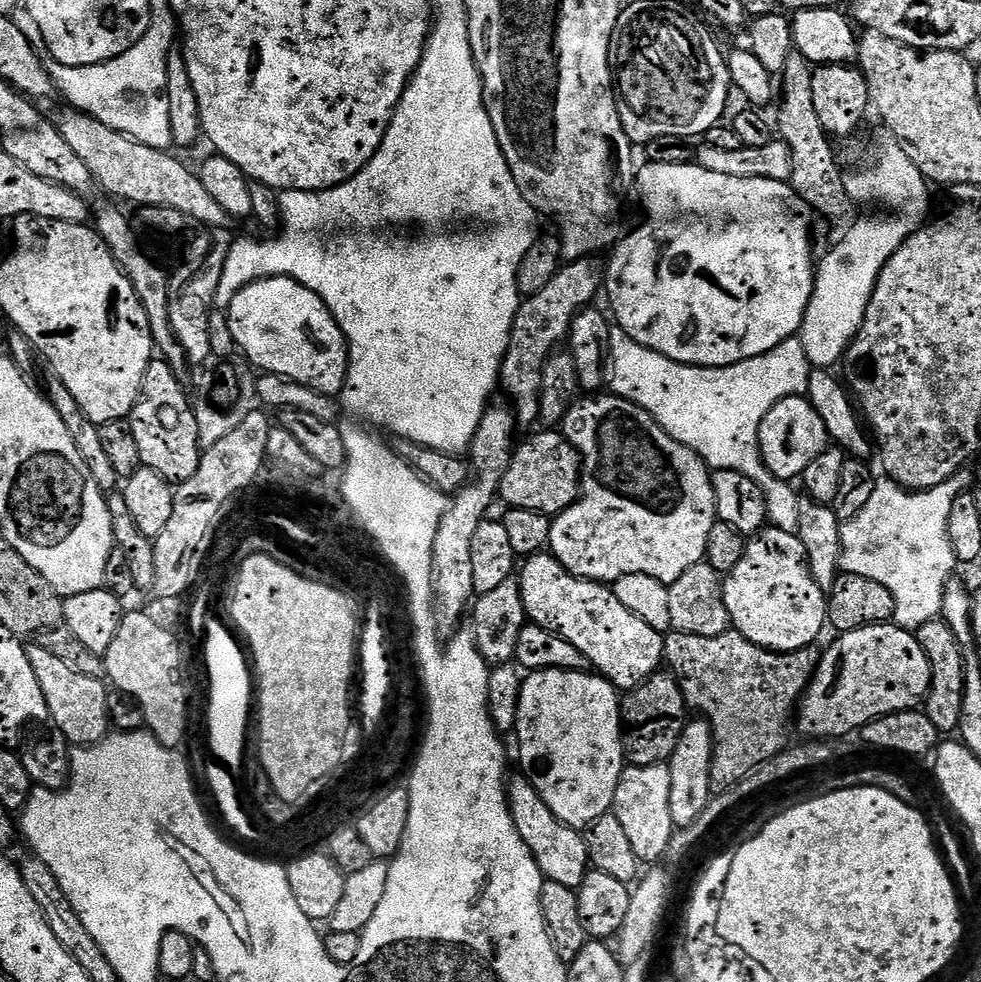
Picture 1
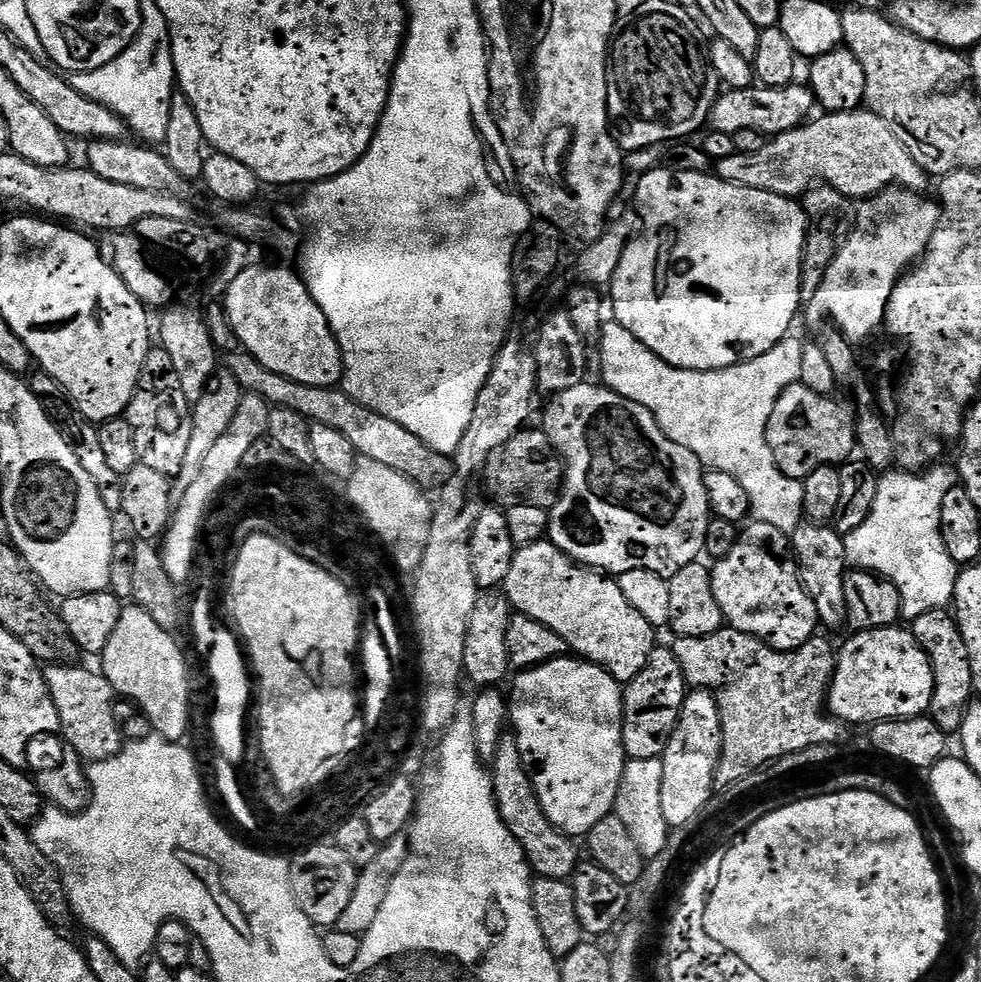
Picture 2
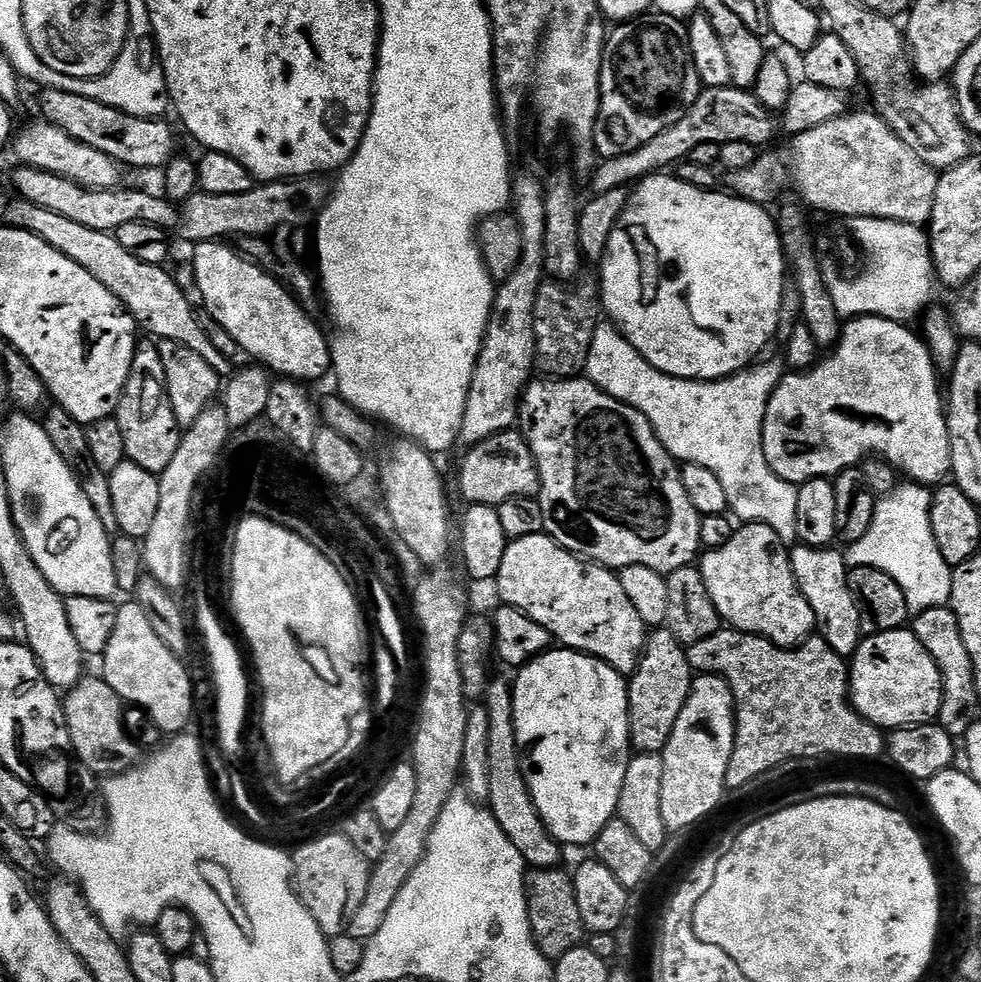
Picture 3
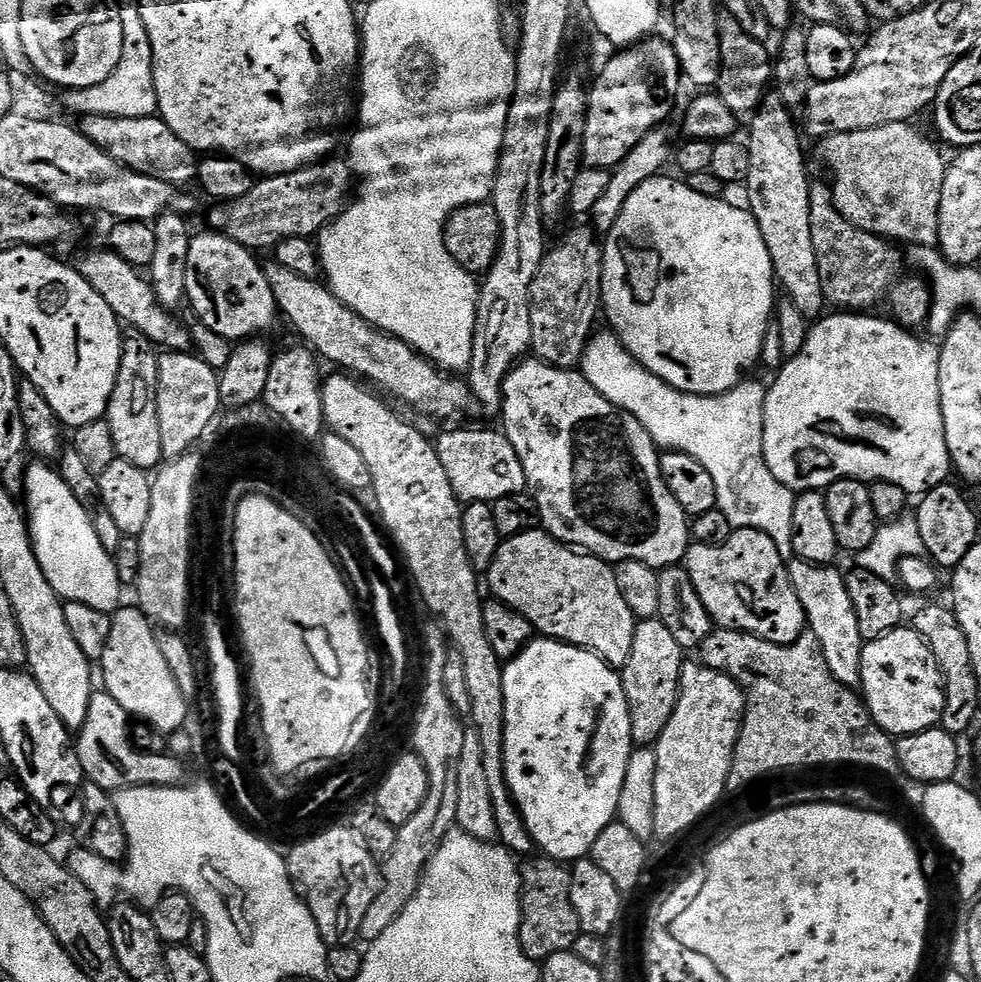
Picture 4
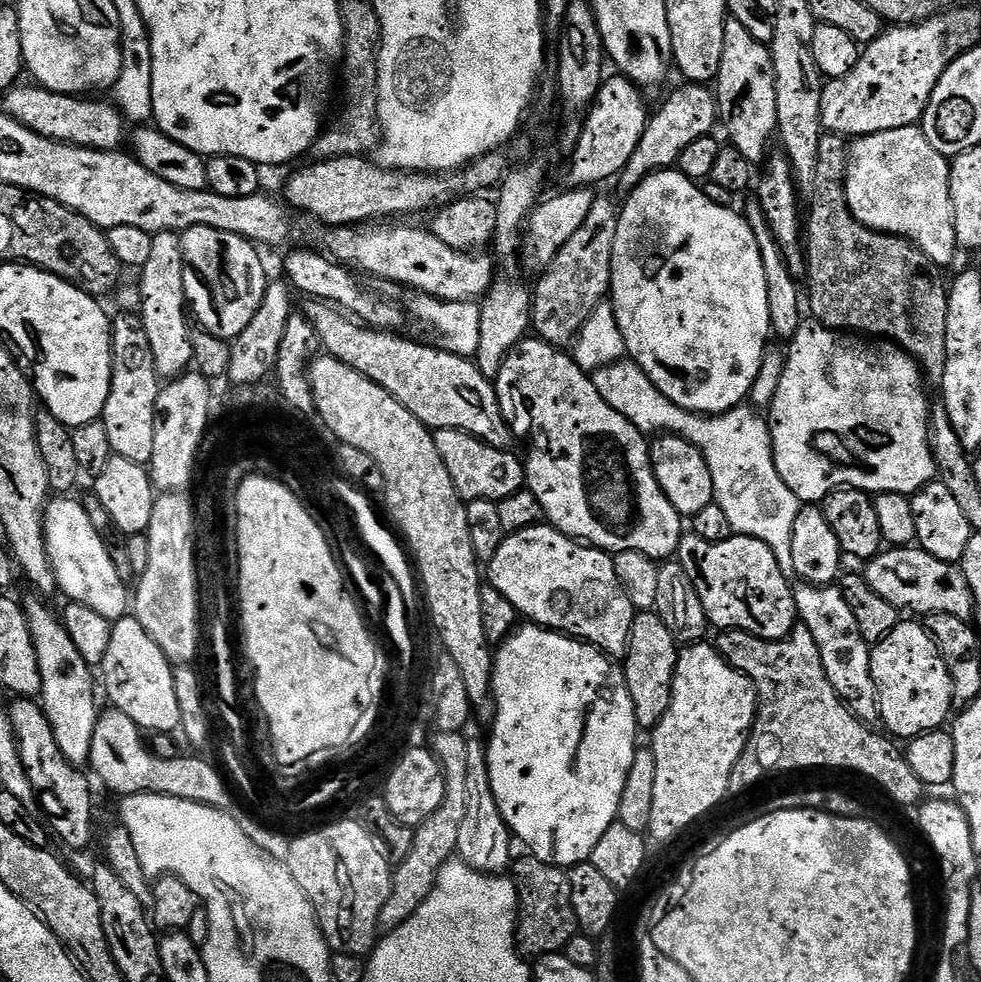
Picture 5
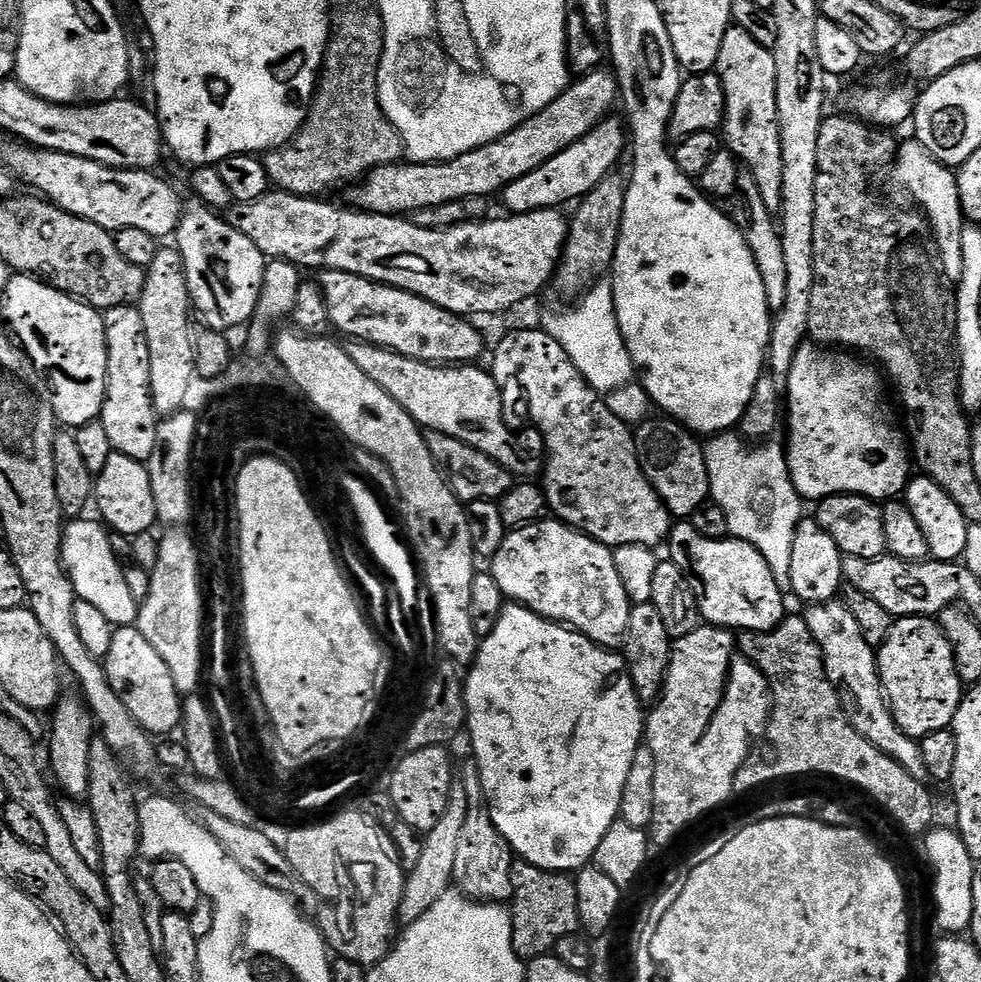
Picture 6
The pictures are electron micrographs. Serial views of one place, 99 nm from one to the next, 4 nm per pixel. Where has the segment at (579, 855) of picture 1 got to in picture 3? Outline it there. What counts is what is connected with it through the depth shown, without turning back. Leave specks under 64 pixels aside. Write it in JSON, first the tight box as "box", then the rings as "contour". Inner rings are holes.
{"box":[482,680,562,868],"contour":[[[504,680],[487,681],[482,697],[484,708],[490,718],[490,746],[488,747],[488,773],[490,774],[490,794],[486,801],[492,817],[502,826],[506,838],[514,842],[518,854],[522,854],[525,865],[533,868],[554,868],[561,863],[562,845],[546,830],[542,818],[528,793],[524,775],[520,769],[521,748],[516,741],[514,730],[514,698],[512,684]]]}

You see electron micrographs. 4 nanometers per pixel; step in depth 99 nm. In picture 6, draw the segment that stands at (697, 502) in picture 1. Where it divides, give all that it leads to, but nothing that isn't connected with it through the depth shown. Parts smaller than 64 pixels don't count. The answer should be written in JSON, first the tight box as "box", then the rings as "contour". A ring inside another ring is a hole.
{"box":[490,328,674,549],"contour":[[[528,328],[525,332],[512,332],[500,345],[496,348],[496,353],[492,356],[492,365],[490,371],[497,381],[516,380],[518,387],[524,391],[524,396],[528,399],[528,412],[532,415],[534,423],[540,427],[540,432],[544,435],[544,448],[548,451],[548,460],[542,464],[542,487],[544,496],[548,500],[548,506],[551,515],[555,519],[572,525],[573,528],[584,533],[585,536],[593,536],[600,544],[607,544],[609,548],[621,548],[627,544],[641,544],[647,548],[655,549],[656,544],[663,545],[667,541],[668,533],[674,523],[673,517],[670,515],[668,508],[658,498],[658,494],[650,486],[650,482],[642,474],[640,463],[636,457],[636,441],[634,432],[629,425],[624,424],[607,408],[605,401],[602,399],[601,393],[597,392],[584,380],[582,373],[575,368],[574,362],[567,356],[566,350],[555,341],[546,331]]]}

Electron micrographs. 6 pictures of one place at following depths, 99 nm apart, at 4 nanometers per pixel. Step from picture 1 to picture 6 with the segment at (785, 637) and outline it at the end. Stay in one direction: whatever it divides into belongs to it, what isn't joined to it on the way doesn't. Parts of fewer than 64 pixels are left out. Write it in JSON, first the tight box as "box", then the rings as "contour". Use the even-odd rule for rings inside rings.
{"box":[666,522,786,632],"contour":[[[691,522],[673,523],[666,541],[671,563],[686,574],[694,598],[698,598],[698,610],[709,625],[740,632],[769,632],[784,620],[786,594],[778,590],[766,558],[745,540],[702,538]]]}

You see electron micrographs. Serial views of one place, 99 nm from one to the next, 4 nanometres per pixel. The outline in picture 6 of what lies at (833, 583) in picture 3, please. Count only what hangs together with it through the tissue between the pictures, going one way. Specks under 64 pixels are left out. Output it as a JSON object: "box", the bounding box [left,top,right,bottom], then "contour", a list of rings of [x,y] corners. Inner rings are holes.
{"box":[802,599,928,781],"contour":[[[835,599],[826,604],[805,607],[802,615],[806,626],[810,626],[810,634],[814,634],[814,642],[818,642],[820,652],[824,655],[824,669],[840,694],[840,705],[850,726],[854,726],[854,730],[858,730],[866,742],[878,746],[882,754],[894,758],[894,762],[898,762],[906,774],[914,774],[914,778],[927,781],[928,771],[922,762],[919,743],[904,733],[898,722],[894,722],[892,710],[884,698],[877,649],[871,648],[866,638],[862,638],[862,630],[858,630],[858,622],[850,610],[846,610],[839,599]]]}

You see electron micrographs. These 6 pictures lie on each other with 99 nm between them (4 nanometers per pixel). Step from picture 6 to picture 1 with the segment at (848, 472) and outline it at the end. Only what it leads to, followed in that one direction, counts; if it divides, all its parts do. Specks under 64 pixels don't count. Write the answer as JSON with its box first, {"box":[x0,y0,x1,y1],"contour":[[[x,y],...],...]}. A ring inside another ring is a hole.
{"box":[760,396,830,482],"contour":[[[787,396],[786,399],[779,400],[760,423],[760,457],[778,480],[792,482],[795,481],[795,476],[796,479],[803,477],[806,466],[810,466],[810,462],[814,462],[814,458],[818,458],[818,454],[822,454],[828,447],[830,447],[830,437],[826,422],[804,396]]]}

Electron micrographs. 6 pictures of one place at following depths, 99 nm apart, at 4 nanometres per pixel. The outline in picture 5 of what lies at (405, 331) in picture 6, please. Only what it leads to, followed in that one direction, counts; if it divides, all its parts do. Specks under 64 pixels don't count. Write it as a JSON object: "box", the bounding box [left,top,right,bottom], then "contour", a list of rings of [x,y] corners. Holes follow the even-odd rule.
{"box":[283,248,404,333],"contour":[[[296,248],[284,260],[283,279],[299,295],[301,292],[301,297],[326,300],[347,312],[349,316],[359,320],[360,323],[370,325],[371,328],[379,328],[386,332],[395,333],[399,333],[403,329],[400,327],[403,326],[404,320],[400,317],[400,312],[394,305],[387,304],[386,301],[379,300],[376,296],[371,296],[364,288],[359,288],[348,277],[350,272],[345,265],[333,260],[331,256],[323,251],[320,252],[311,252],[308,248]]]}

